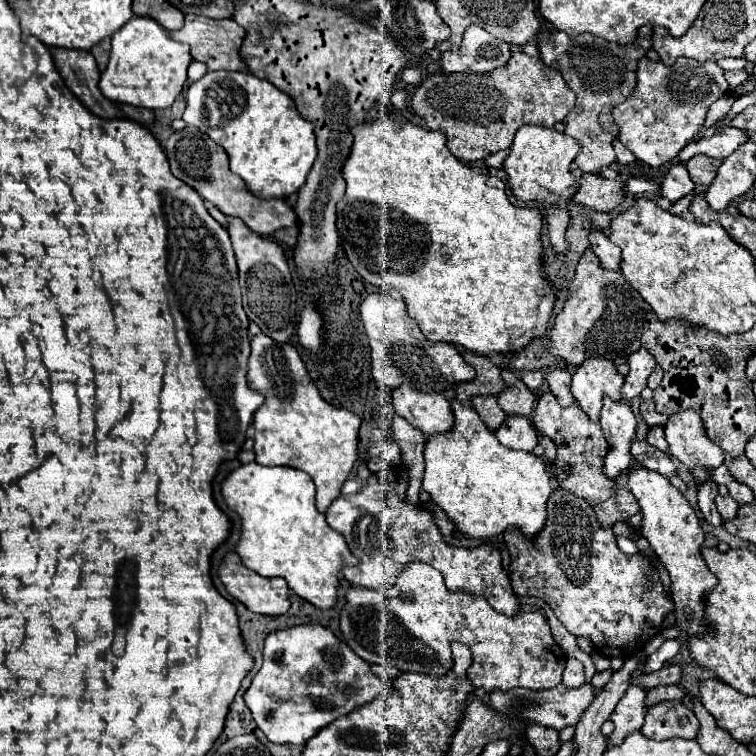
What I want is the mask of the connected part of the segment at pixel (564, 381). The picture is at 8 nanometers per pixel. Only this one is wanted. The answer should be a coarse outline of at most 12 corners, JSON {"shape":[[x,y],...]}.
{"shape":[[553,369],[547,375],[551,393],[561,407],[575,403],[571,373]]}

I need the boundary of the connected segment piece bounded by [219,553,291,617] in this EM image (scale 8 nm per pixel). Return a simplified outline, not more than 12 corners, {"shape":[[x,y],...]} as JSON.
{"shape":[[227,553],[219,579],[259,615],[291,607],[285,579],[265,579]]}

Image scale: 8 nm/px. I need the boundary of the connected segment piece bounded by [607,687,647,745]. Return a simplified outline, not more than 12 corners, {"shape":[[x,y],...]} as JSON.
{"shape":[[629,687],[617,703],[609,745],[621,745],[639,731],[645,715],[645,691]]}

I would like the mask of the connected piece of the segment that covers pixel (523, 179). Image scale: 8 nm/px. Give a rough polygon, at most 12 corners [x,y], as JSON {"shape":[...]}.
{"shape":[[517,131],[503,167],[519,201],[569,205],[573,137]]}

